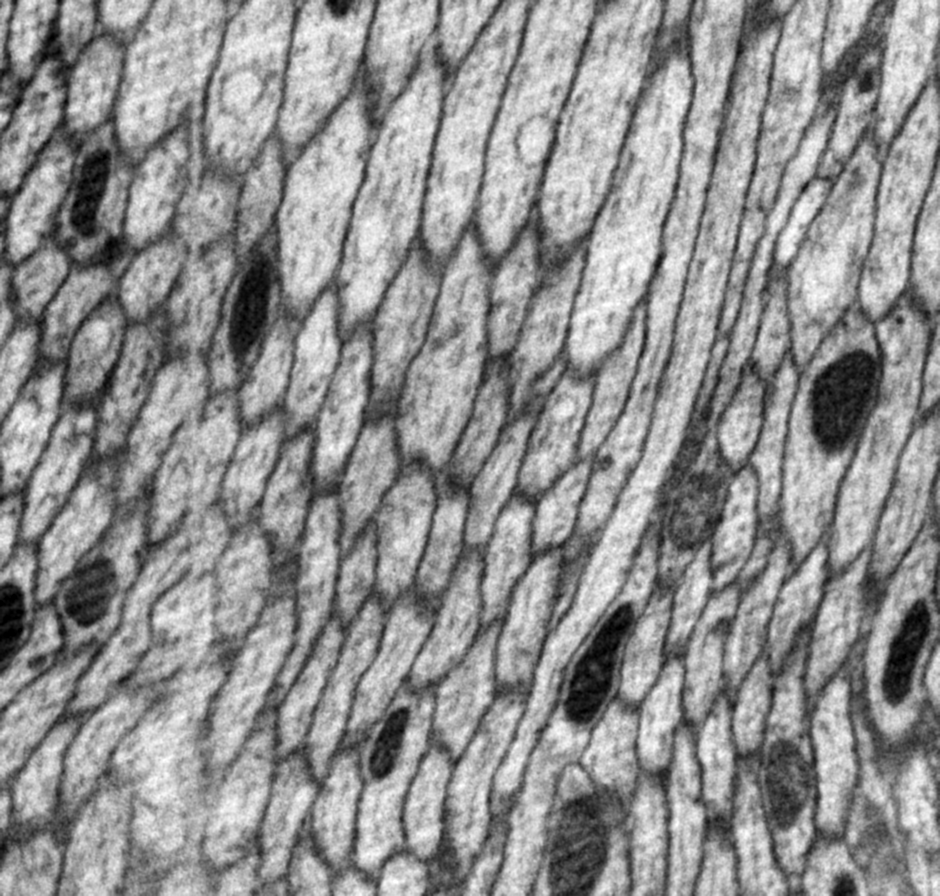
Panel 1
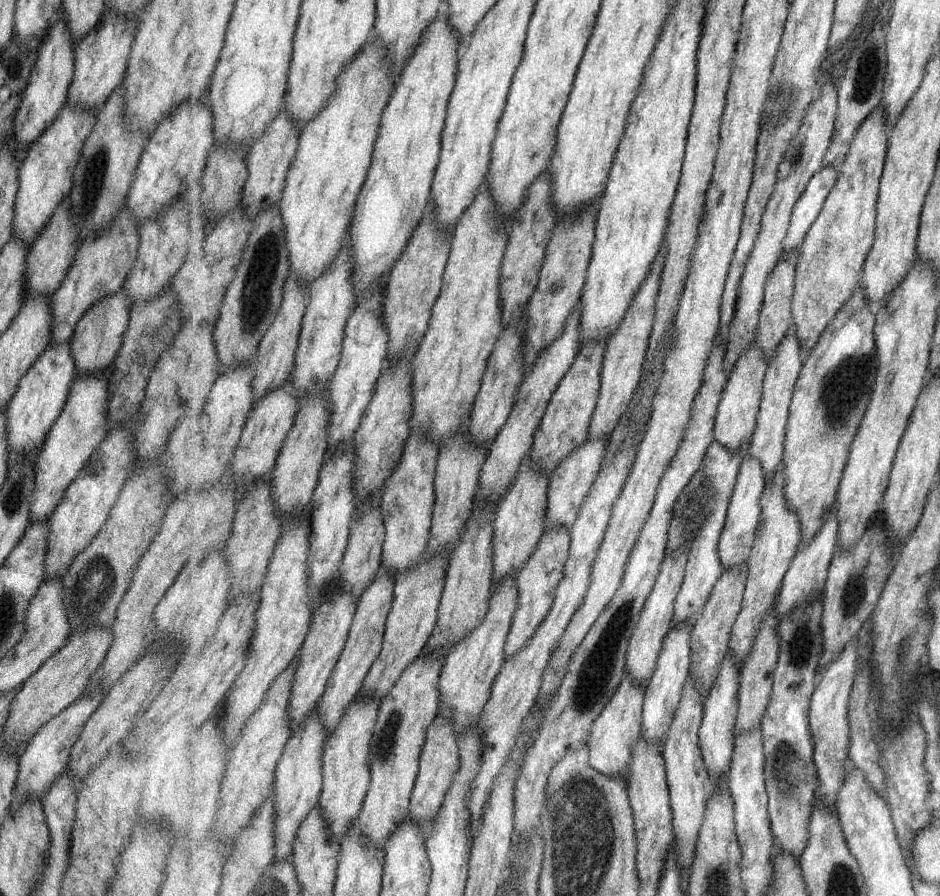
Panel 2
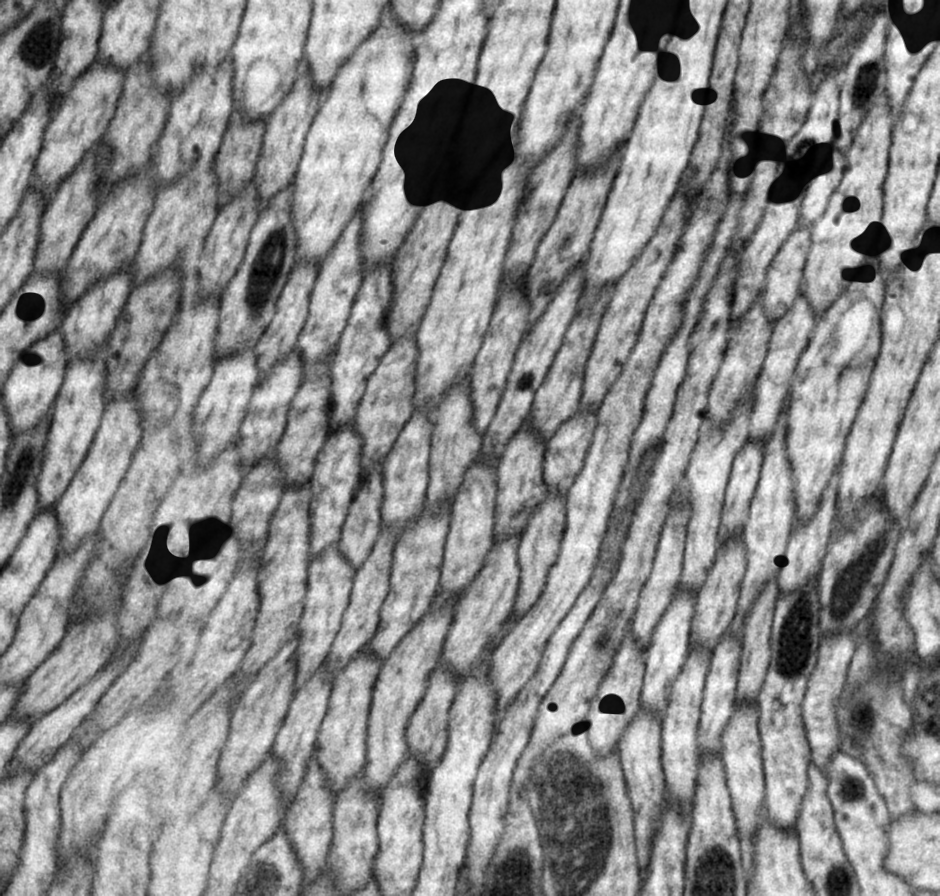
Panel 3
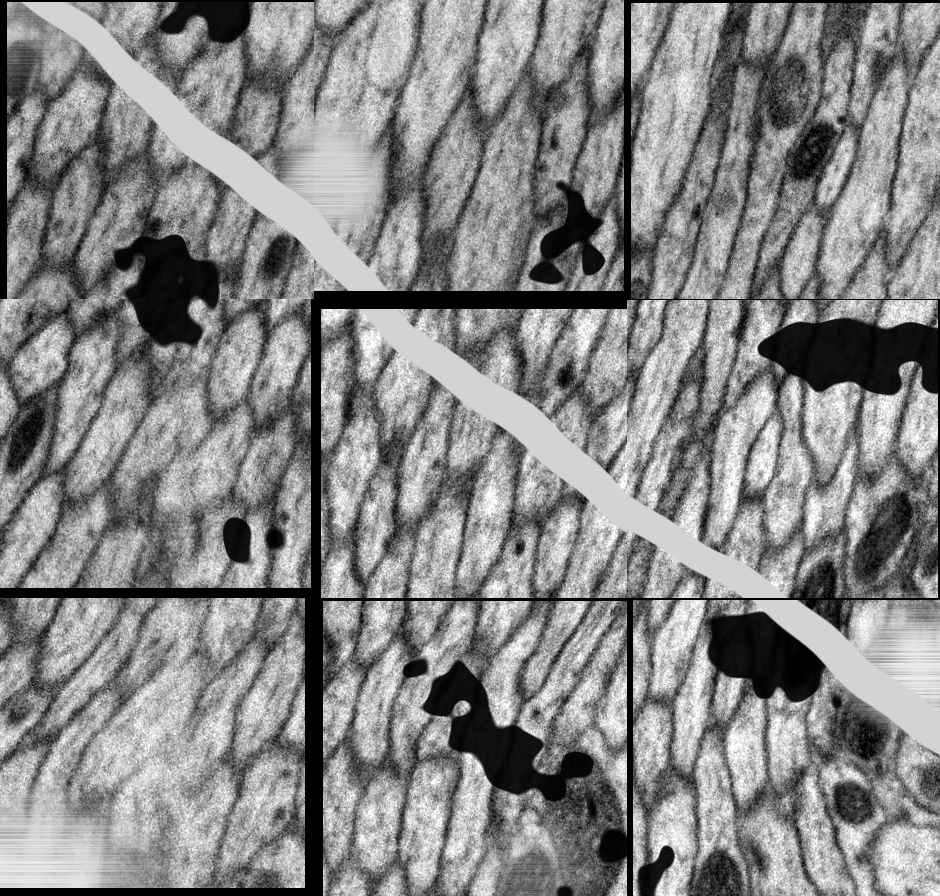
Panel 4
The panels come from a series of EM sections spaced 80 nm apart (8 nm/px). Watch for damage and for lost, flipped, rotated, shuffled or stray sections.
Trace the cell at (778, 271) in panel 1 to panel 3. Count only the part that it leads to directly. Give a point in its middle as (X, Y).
(823, 186)

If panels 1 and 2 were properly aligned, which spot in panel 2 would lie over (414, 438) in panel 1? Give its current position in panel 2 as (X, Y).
(414, 438)

